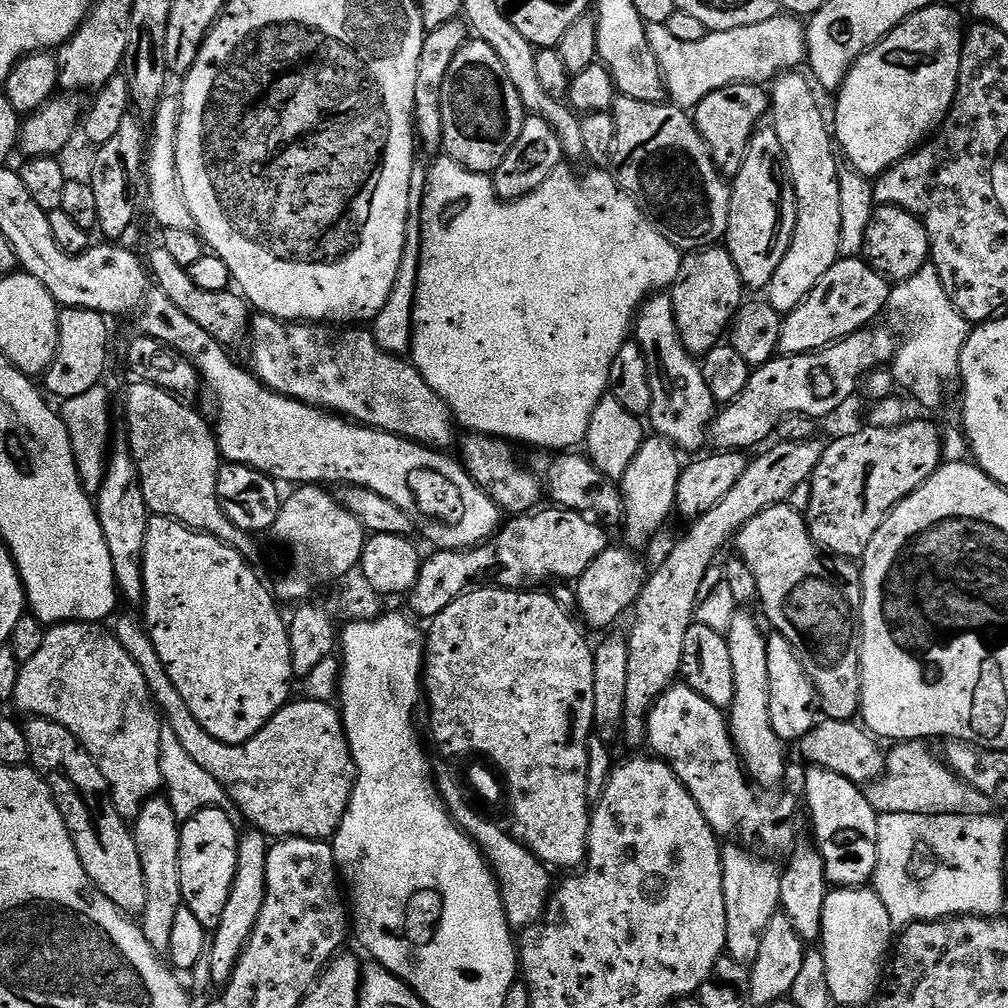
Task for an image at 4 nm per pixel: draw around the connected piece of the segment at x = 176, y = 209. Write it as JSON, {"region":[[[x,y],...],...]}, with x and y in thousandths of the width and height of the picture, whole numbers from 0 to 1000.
{"region":[[[164,93],[153,112],[149,123],[149,138],[146,140],[145,185],[147,183],[147,200],[151,204],[151,214],[159,221],[160,227],[194,229],[194,221],[185,204],[181,185],[177,177],[175,164],[175,146],[177,145],[177,121],[179,120],[179,97],[175,93]]]}

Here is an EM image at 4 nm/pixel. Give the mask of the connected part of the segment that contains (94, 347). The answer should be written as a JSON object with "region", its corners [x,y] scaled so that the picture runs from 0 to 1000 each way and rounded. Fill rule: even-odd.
{"region":[[[60,306],[58,351],[42,374],[43,384],[49,394],[57,393],[57,398],[63,399],[76,391],[85,391],[85,387],[104,376],[103,364],[107,361],[106,320],[108,318],[101,310],[84,306]]]}

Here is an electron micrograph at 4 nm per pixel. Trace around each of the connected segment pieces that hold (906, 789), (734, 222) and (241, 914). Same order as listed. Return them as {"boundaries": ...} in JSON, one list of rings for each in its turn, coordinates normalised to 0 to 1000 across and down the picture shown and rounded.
{"boundaries":[[[[894,735],[890,737],[886,742],[888,742],[885,746],[884,744],[880,747],[878,751],[878,767],[873,771],[872,774],[866,775],[859,783],[858,786],[860,788],[860,794],[863,796],[865,800],[867,800],[869,806],[872,809],[877,809],[879,807],[895,807],[895,808],[919,808],[920,810],[938,810],[938,808],[946,808],[949,807],[952,810],[958,811],[976,811],[983,810],[987,807],[988,796],[984,791],[974,788],[970,784],[966,784],[965,781],[962,781],[960,777],[956,774],[950,772],[949,769],[946,769],[943,762],[937,758],[937,756],[929,749],[929,751],[925,748],[924,744],[919,741],[919,738],[916,735]]],[[[755,125],[746,134],[746,144],[742,146],[740,161],[736,169],[725,180],[724,220],[720,245],[739,287],[761,287],[764,276],[772,268],[784,240],[788,236],[790,223],[790,193],[788,181],[784,177],[780,149],[772,138],[769,126]]],[[[255,823],[243,824],[238,830],[236,839],[236,859],[232,867],[232,879],[228,883],[228,895],[224,895],[224,903],[220,903],[220,915],[212,922],[208,933],[208,943],[204,948],[204,960],[210,963],[215,977],[225,976],[230,968],[232,958],[250,930],[252,919],[256,915],[256,907],[260,907],[260,895],[264,891],[264,851],[268,840],[267,830]]]]}

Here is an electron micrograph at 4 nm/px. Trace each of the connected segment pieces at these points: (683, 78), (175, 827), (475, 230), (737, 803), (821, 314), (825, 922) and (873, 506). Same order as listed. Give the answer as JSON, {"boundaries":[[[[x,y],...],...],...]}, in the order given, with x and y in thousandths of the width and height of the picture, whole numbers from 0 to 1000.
{"boundaries":[[[[775,14],[748,26],[720,30],[713,33],[712,38],[703,38],[696,42],[673,42],[673,38],[665,34],[662,24],[645,24],[643,41],[649,50],[649,58],[653,58],[653,65],[659,74],[659,85],[666,102],[680,109],[689,108],[690,104],[696,101],[696,97],[700,97],[700,93],[708,93],[708,89],[716,89],[716,85],[761,84],[769,79],[773,72],[793,68],[799,63],[802,51],[799,25],[785,14]]],[[[152,792],[143,799],[139,813],[134,814],[133,828],[137,851],[141,851],[141,867],[145,867],[147,900],[138,914],[145,935],[157,946],[169,942],[169,930],[173,920],[173,907],[181,900],[181,871],[179,870],[179,819],[175,804],[165,792]]],[[[443,153],[438,154],[433,164],[425,167],[425,180],[421,186],[419,216],[417,217],[417,263],[415,264],[415,284],[411,296],[411,315],[409,316],[409,362],[423,375],[427,387],[444,400],[451,416],[464,424],[468,431],[494,433],[505,438],[517,437],[532,444],[552,444],[548,446],[567,446],[570,440],[578,441],[583,436],[585,415],[589,403],[603,389],[605,363],[613,355],[613,347],[624,340],[629,325],[632,309],[636,302],[648,292],[666,287],[673,276],[677,251],[669,245],[647,221],[644,220],[635,203],[616,187],[610,174],[603,169],[586,169],[574,179],[563,165],[551,167],[526,192],[513,198],[497,198],[492,192],[492,185],[487,174],[467,171]]],[[[678,677],[661,684],[643,706],[642,737],[647,738],[646,745],[665,759],[688,796],[692,796],[692,804],[700,808],[700,815],[704,815],[711,830],[735,828],[742,835],[755,833],[760,840],[778,846],[791,836],[790,817],[786,814],[790,810],[789,796],[766,794],[758,798],[730,747],[723,711],[700,696],[696,688]]],[[[834,256],[830,258],[815,280],[808,284],[806,291],[800,295],[787,310],[776,316],[774,332],[775,353],[791,353],[797,349],[810,349],[813,345],[821,345],[830,337],[838,337],[848,329],[866,320],[865,316],[881,304],[883,280],[864,266],[856,256]]],[[[861,879],[822,884],[815,899],[813,936],[826,993],[830,997],[861,996],[866,991],[866,995],[874,983],[879,953],[887,937],[885,912],[883,907],[879,907],[879,899],[875,899],[875,891],[871,891],[869,884]]],[[[904,417],[889,425],[857,423],[854,429],[833,433],[826,440],[822,439],[818,443],[812,462],[806,468],[804,483],[801,485],[802,508],[800,507],[802,528],[818,548],[824,548],[826,552],[856,553],[863,534],[867,534],[871,522],[879,518],[887,502],[933,465],[937,456],[934,426],[929,426],[921,417]]]]}

